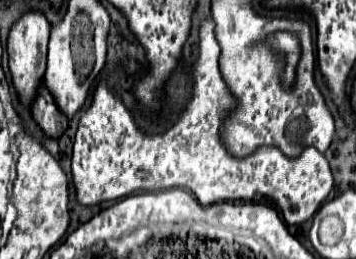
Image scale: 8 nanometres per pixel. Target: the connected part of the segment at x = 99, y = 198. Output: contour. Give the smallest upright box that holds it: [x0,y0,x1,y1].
[71,18,333,224]

